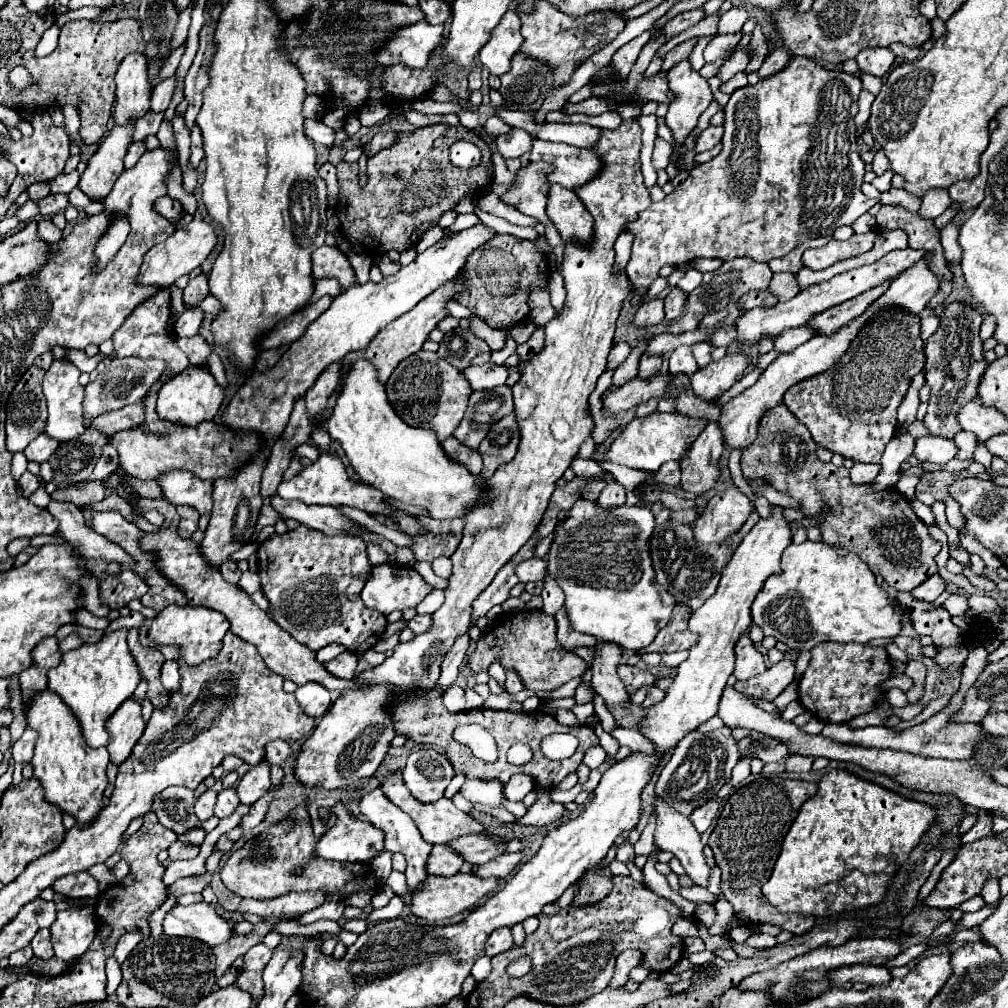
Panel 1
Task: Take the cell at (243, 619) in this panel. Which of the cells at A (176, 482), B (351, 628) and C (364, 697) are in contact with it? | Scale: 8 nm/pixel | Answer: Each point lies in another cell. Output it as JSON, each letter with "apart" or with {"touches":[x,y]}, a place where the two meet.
{"A":{"touches":[169,500]},"B":{"touches":[289,633]},"C":{"touches":[351,688]}}

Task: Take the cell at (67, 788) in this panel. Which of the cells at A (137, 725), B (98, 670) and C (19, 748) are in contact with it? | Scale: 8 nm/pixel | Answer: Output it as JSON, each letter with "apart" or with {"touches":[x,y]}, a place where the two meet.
{"A":{"touches":[108,753]},"B":{"touches":[75,719]},"C":{"touches":[35,742]}}

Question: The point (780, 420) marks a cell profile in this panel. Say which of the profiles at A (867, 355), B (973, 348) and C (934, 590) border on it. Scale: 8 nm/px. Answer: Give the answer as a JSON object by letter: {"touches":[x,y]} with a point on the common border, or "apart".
{"A":{"touches":[802,422]},"B":"apart","C":{"touches":[923,581]}}

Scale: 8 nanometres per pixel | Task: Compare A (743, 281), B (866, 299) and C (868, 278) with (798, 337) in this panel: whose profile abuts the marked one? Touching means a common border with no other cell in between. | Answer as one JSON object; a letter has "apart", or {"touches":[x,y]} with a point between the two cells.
{"A":"apart","B":{"touches":[813,327]},"C":{"touches":[787,328]}}

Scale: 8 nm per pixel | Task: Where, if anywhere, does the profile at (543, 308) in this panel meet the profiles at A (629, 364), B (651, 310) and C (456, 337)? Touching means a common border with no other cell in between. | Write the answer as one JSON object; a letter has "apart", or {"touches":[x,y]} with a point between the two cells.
{"A":"apart","B":"apart","C":"apart"}

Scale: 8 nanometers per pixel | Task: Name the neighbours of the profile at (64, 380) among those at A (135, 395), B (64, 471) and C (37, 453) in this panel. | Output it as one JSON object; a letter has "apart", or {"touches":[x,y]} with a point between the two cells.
{"A":{"touches":[82,406]},"B":{"touches":[75,438]},"C":{"touches":[51,437]}}

